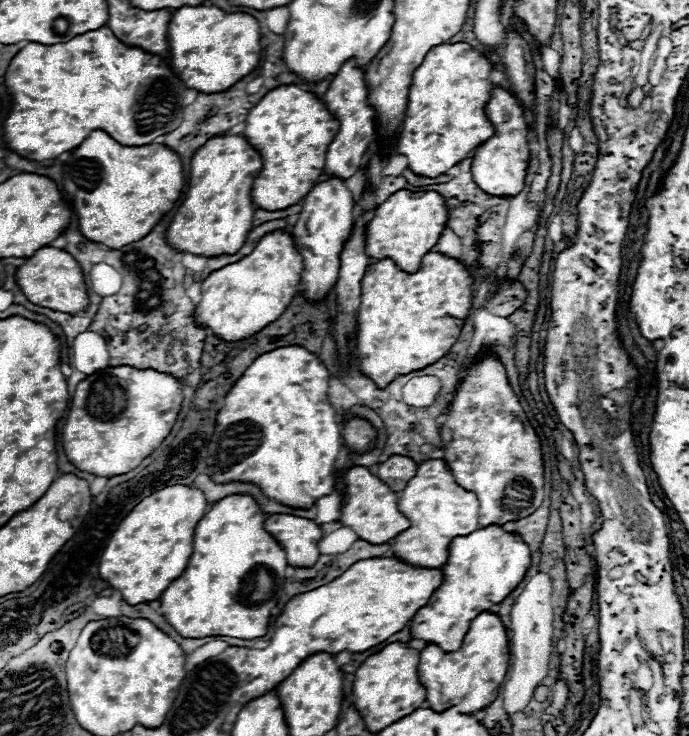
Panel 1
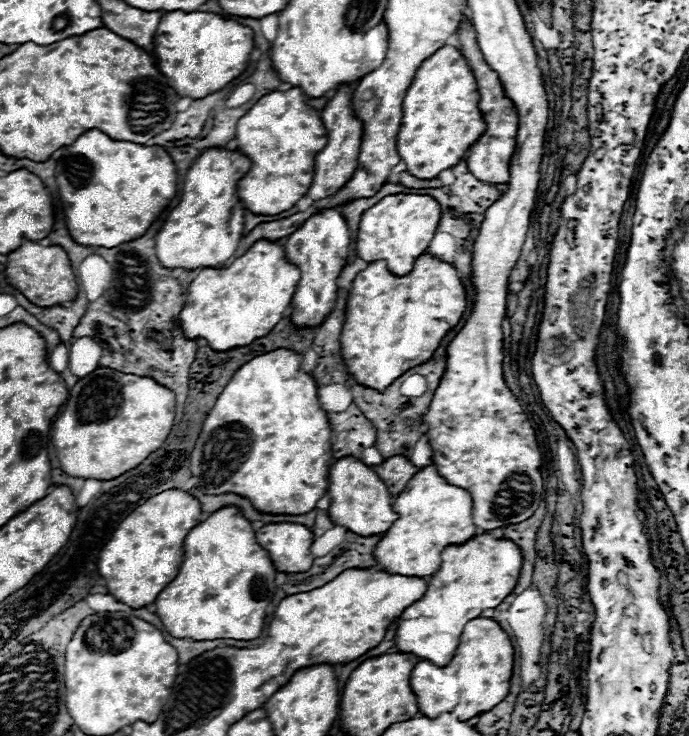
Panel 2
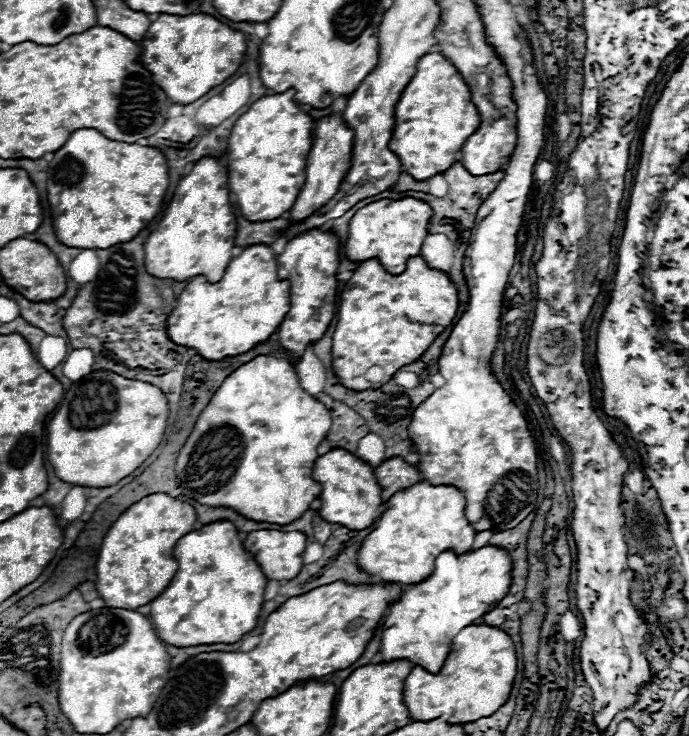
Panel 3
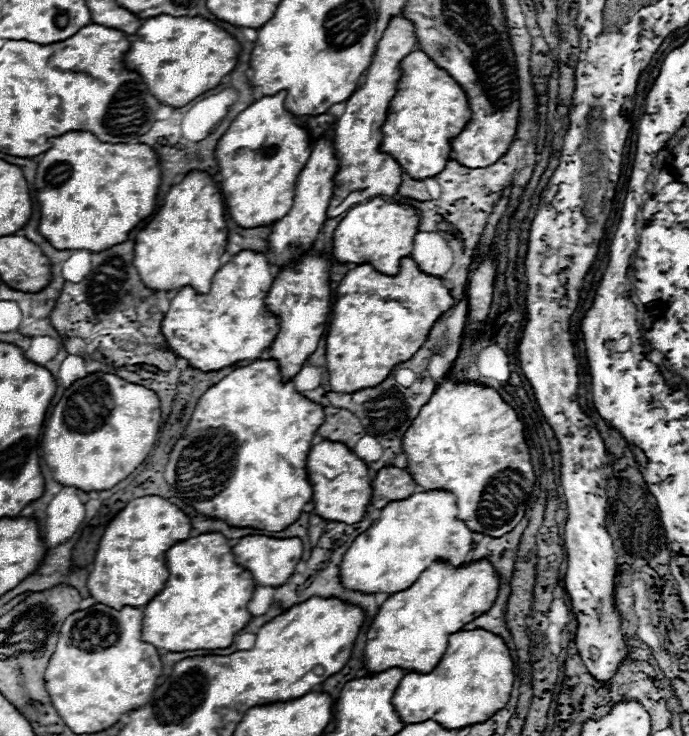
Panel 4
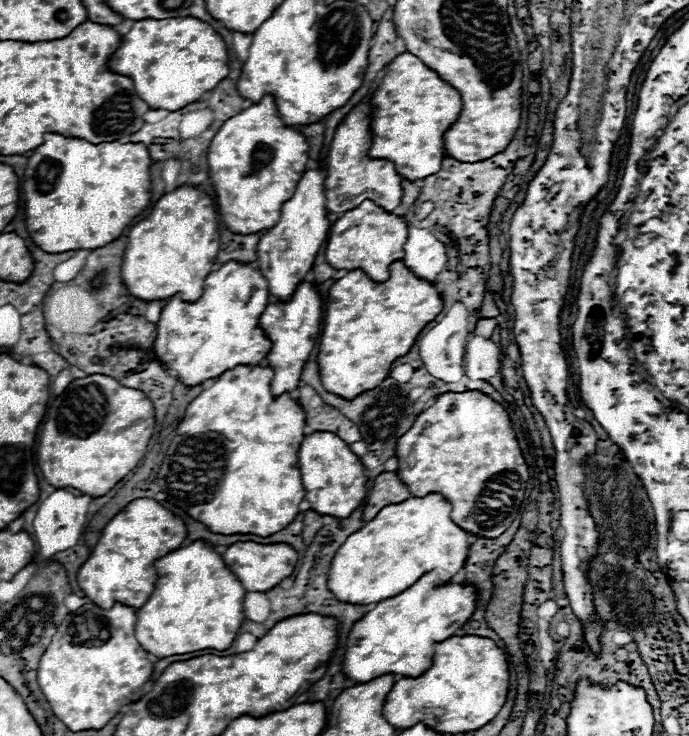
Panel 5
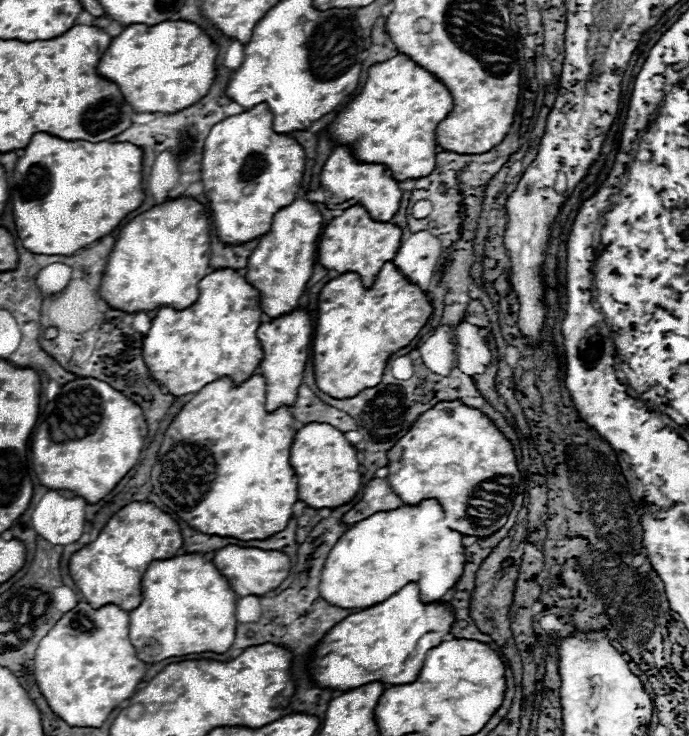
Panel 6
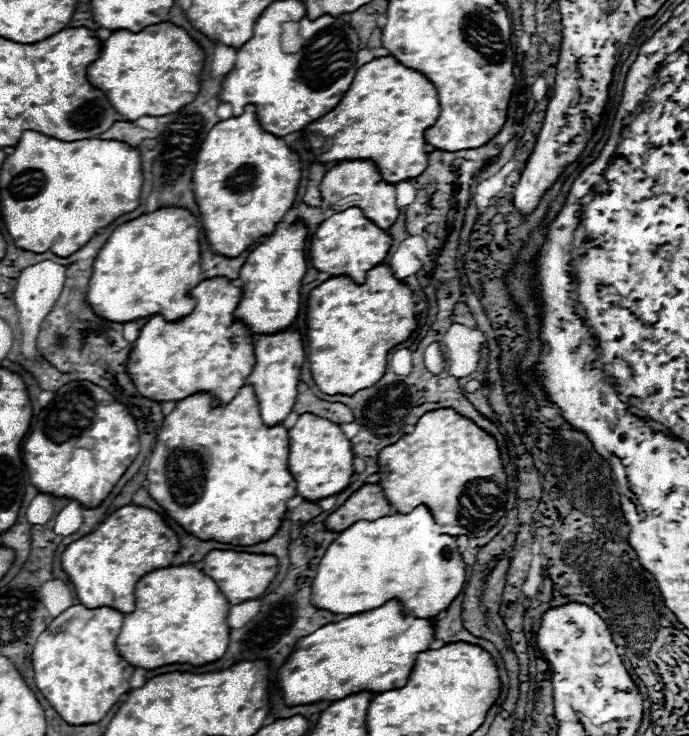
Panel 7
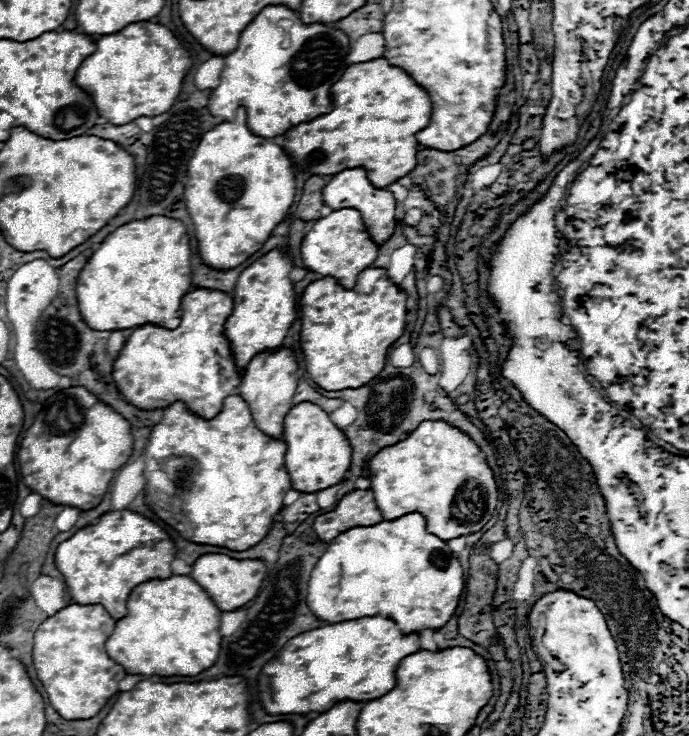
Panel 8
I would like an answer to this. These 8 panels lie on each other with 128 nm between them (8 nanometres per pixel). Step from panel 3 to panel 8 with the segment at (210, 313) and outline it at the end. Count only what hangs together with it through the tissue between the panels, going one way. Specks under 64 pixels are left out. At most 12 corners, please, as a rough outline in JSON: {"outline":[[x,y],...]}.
{"outline":[[196,288],[182,322],[136,328],[112,376],[142,410],[214,418],[242,380],[232,296]]}

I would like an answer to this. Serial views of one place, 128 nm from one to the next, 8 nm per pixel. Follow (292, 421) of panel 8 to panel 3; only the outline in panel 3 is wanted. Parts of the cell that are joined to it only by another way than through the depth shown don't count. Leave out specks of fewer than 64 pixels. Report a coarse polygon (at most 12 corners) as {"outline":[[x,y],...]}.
{"outline":[[340,448],[320,456],[318,514],[348,530],[380,520],[374,468]]}

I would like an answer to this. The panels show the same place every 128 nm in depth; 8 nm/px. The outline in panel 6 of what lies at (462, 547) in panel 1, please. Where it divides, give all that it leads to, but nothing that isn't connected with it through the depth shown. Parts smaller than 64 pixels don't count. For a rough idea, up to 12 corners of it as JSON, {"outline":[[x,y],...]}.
{"outline":[[418,584],[350,614],[316,646],[318,686],[414,682],[450,634]]}

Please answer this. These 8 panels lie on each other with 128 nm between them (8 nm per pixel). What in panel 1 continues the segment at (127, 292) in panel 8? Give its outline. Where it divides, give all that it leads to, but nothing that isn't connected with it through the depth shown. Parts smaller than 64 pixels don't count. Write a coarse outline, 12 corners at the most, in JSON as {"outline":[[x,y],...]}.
{"outline":[[242,134],[192,156],[168,228],[180,252],[238,252],[262,156]]}

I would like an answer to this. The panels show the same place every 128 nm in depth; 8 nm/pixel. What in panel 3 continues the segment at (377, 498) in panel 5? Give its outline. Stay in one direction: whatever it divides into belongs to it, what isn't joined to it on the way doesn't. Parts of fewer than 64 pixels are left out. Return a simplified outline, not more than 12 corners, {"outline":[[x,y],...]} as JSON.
{"outline":[[394,456],[374,468],[386,502],[396,492],[416,484],[416,466]]}

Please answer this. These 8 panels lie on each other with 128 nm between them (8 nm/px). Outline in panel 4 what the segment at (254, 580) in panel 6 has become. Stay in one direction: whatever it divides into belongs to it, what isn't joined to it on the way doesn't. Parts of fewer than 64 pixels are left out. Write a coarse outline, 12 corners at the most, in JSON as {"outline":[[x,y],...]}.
{"outline":[[244,536],[232,548],[258,586],[286,584],[300,538]]}

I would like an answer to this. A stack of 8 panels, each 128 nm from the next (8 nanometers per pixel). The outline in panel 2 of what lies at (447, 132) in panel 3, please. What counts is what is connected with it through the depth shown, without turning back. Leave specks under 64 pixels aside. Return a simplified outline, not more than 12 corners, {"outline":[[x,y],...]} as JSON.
{"outline":[[458,48],[422,62],[396,142],[432,180],[486,132]]}

